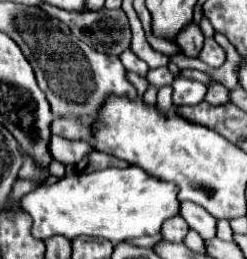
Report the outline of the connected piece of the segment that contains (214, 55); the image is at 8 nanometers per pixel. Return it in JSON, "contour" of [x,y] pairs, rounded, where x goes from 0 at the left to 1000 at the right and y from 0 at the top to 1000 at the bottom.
{"contour":[[[846,147],[846,154],[830,154],[830,178],[822,178],[806,224],[846,255],[887,263],[911,239],[911,193],[862,147]]]}

